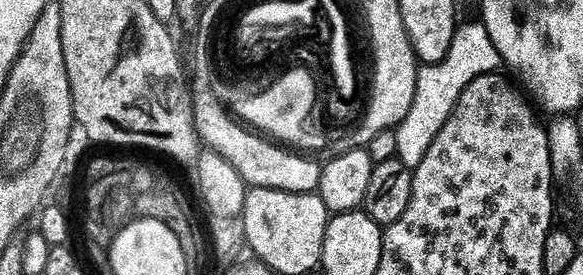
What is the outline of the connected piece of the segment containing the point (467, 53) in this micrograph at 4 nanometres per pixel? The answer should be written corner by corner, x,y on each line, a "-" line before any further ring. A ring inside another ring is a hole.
474,20
470,26
458,25
455,36
451,40
451,48
447,56
437,66
422,65
418,72
417,91
410,112
395,130
397,135
397,154
401,157
400,165
412,172
419,164
423,164
423,156
427,156
427,148
439,136
443,124
451,116
459,96
475,80
484,74
495,74
502,69
503,63
487,28
480,21

